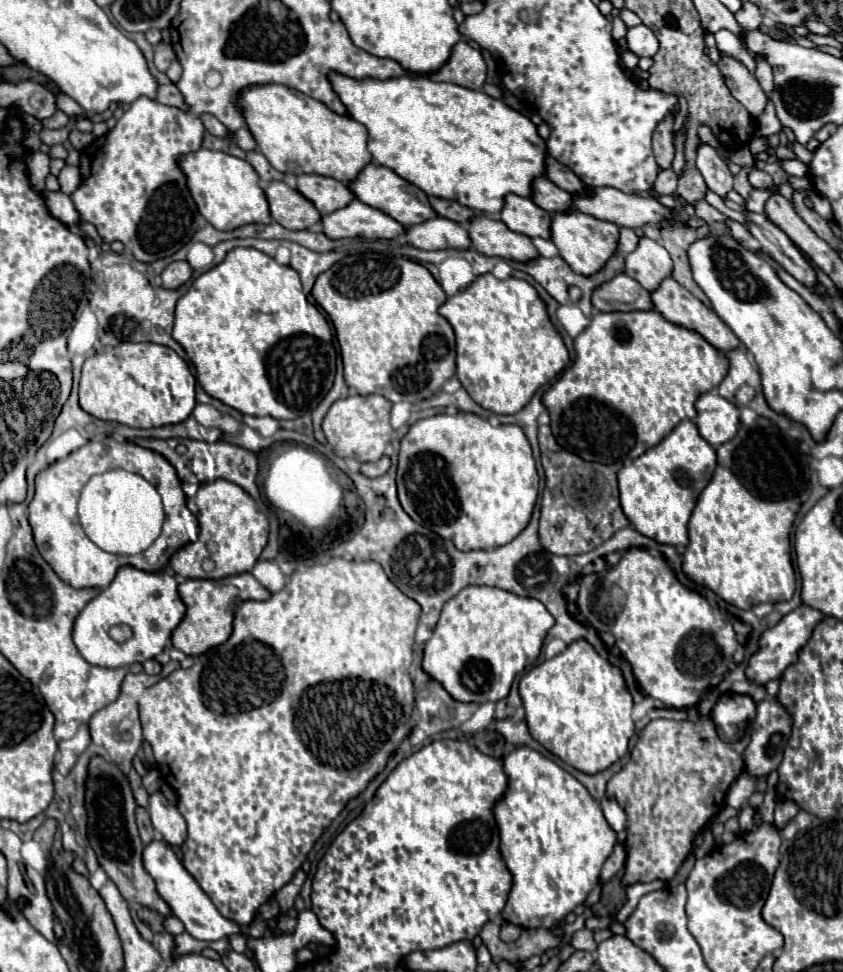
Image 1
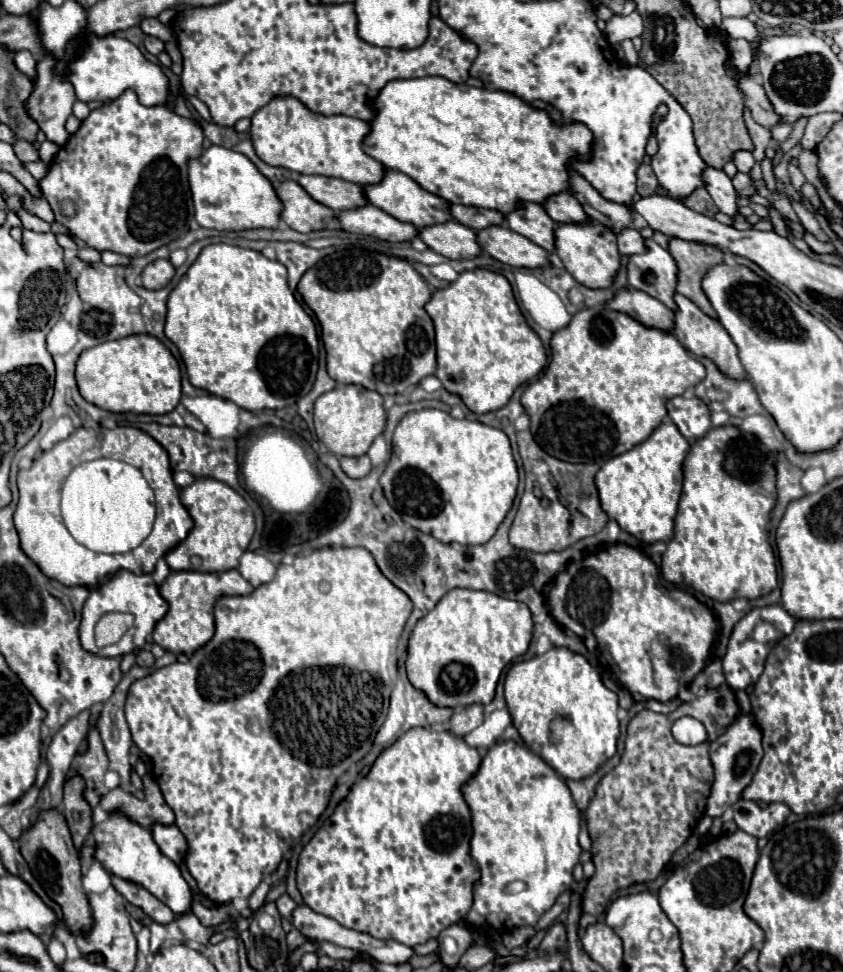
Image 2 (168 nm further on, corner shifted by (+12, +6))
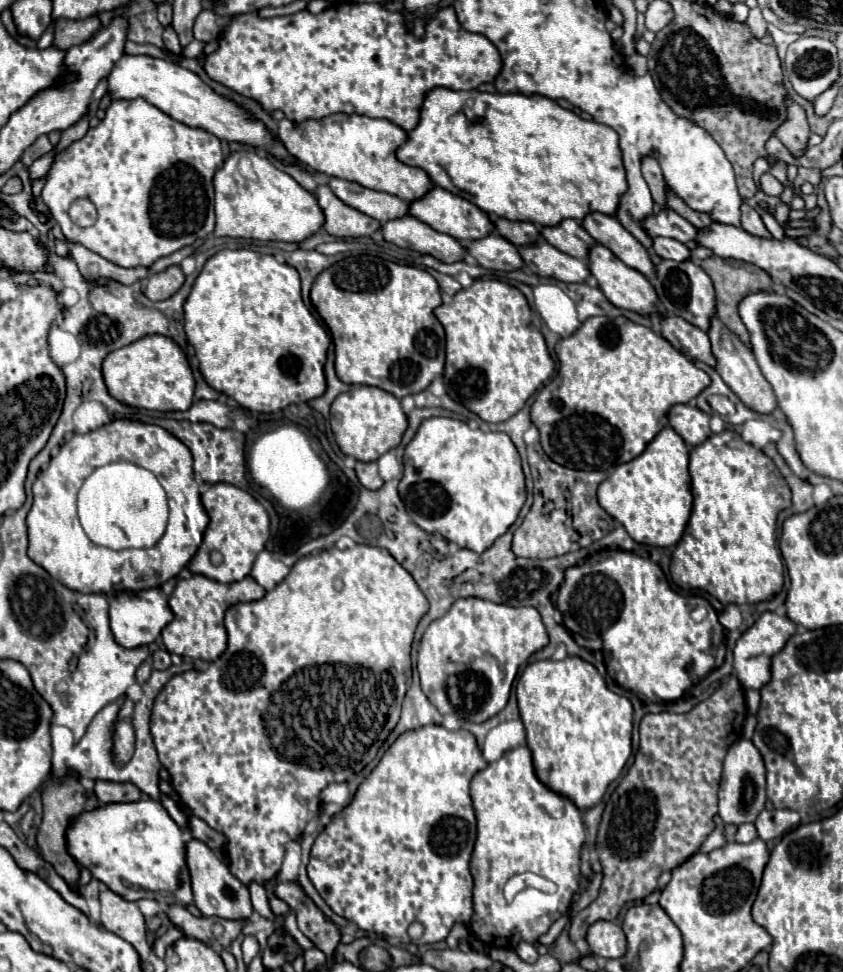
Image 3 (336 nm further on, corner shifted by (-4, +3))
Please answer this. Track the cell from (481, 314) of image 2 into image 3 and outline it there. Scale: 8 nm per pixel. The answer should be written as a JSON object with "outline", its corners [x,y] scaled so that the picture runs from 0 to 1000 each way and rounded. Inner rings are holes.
{"outline":[[[563,287],[555,297],[546,297],[531,314],[517,316],[515,324],[529,341],[529,404],[577,435],[593,435],[605,431],[622,419],[626,408],[657,384],[657,371],[650,365],[643,343],[636,336],[629,336],[629,316],[624,306],[597,288]]]}

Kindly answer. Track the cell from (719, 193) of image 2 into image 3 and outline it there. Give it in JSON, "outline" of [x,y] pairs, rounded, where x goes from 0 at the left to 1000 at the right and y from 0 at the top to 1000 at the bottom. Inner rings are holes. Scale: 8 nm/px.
{"outline":[[[880,209],[880,236],[890,242],[897,242],[897,244],[904,244],[904,246],[916,246],[913,238],[906,234],[902,221],[897,215],[892,215],[890,211]]]}

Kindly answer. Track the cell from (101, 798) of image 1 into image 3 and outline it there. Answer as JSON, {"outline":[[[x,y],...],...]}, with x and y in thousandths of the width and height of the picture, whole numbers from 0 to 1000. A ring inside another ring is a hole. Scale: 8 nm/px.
{"outline":[[[199,933],[199,945],[214,954],[223,964],[268,976],[287,958],[285,948],[266,948],[261,943],[230,943],[221,933]]]}

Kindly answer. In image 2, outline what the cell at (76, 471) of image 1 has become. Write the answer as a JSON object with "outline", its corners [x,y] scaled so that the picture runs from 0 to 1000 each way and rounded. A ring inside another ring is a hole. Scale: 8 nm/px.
{"outline":[[[140,438],[135,442],[152,442],[152,444],[123,444],[128,440],[90,440],[83,451],[69,455],[59,463],[55,463],[45,473],[40,473],[36,484],[24,484],[21,488],[21,504],[24,514],[17,527],[17,541],[24,551],[24,560],[28,570],[47,582],[47,586],[62,595],[69,597],[76,603],[102,603],[114,605],[116,601],[126,599],[138,591],[138,586],[157,586],[159,591],[178,591],[183,588],[185,576],[192,574],[199,566],[204,566],[209,560],[214,560],[223,547],[228,545],[230,537],[223,529],[223,525],[214,516],[211,500],[204,494],[204,484],[199,477],[197,463],[176,447],[171,447],[164,440],[157,438]],[[114,471],[138,471],[154,479],[161,479],[168,484],[171,492],[176,494],[178,502],[185,508],[185,537],[178,547],[178,551],[159,566],[149,570],[114,570],[104,566],[102,562],[93,560],[81,543],[74,537],[74,521],[71,521],[71,504],[81,488],[95,477]]]}

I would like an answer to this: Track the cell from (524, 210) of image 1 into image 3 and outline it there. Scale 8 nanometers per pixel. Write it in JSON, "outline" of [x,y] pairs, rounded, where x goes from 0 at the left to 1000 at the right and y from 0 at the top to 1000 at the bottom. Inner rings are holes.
{"outline":[[[671,225],[660,234],[643,234],[641,240],[652,252],[664,256],[667,260],[693,269],[698,269],[698,260],[707,252],[707,246],[698,242],[698,238],[681,225]]]}

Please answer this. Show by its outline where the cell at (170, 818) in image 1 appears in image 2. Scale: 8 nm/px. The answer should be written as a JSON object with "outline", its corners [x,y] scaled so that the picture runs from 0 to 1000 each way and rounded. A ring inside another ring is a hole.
{"outline":[[[180,848],[180,860],[183,860],[183,866],[187,868],[187,872],[199,881],[204,883],[209,889],[216,887],[218,879],[221,879],[221,862],[216,860],[216,856],[211,854],[209,848]]]}

